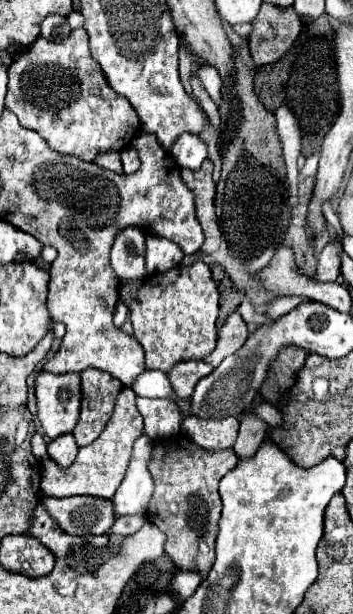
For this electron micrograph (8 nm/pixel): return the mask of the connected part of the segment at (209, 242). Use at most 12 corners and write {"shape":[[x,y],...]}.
{"shape":[[208,159],[196,171],[182,169],[182,179],[196,197],[204,229],[204,253],[220,245],[214,215],[214,165]]}

